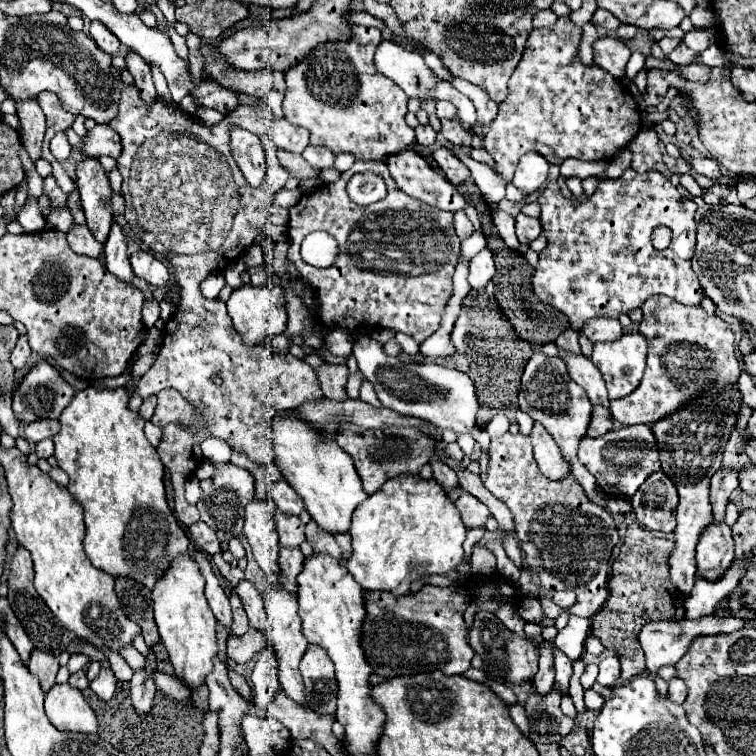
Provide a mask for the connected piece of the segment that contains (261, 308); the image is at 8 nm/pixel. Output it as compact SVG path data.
M244 284L242 288L232 292L226 306L228 306L228 316L232 318L236 332L242 336L242 342L248 346L264 344L272 336L278 336L286 330L288 320L286 320L286 306L284 306L284 290L276 284L270 284L264 288Z

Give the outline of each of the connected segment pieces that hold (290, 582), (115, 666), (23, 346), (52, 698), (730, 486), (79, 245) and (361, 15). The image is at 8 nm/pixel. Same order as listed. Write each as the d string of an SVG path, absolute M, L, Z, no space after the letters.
M280 548L280 568L282 568L282 576L280 582L284 588L296 592L296 576L302 570L302 552L300 548Z
M98 648L98 650L100 650L100 652L106 656L106 660L110 662L114 676L116 676L118 680L122 680L122 682L130 682L130 678L132 678L132 668L124 662L124 658L122 658L118 652L112 652L112 650L108 650L108 648Z
M20 334L20 336L18 336L16 346L14 346L12 354L10 354L10 362L12 362L12 366L14 366L14 368L24 368L24 366L26 366L28 356L30 356L28 340L26 340L26 336L24 336L24 334Z
M54 684L46 692L46 716L58 730L94 734L98 720L94 710L86 704L82 692L66 684Z
M718 470L712 476L712 486L710 486L710 502L714 506L714 522L724 522L726 516L726 506L730 500L732 490L738 488L738 476L732 470Z
M72 224L70 230L66 232L68 236L68 244L70 248L76 252L76 254L86 254L86 256L92 256L92 258L98 258L102 254L102 244L94 240L92 232L86 228L86 226L78 226L78 224Z
M352 12L352 14L350 14L350 22L352 22L352 24L362 24L362 26L380 28L380 30L384 28L384 22L382 22L382 20L374 18L374 16L366 14L366 12Z

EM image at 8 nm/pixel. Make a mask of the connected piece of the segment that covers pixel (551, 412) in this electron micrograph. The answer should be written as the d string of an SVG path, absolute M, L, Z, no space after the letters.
M534 354L528 360L526 370L522 374L522 388L518 392L518 402L520 402L520 410L532 410L532 418L540 422L556 440L556 444L560 446L562 458L566 458L566 464L570 466L572 476L578 480L578 484L582 484L586 496L598 506L606 506L608 500L596 486L594 476L582 466L582 462L578 462L578 442L586 436L592 404L586 398L586 392L568 376L566 364L556 356L548 358L544 354Z

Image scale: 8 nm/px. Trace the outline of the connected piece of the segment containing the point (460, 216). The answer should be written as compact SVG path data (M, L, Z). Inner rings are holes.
M464 210L454 212L454 228L456 228L456 234L458 234L462 240L468 238L468 236L474 232L474 226L472 226L470 218L464 214Z

